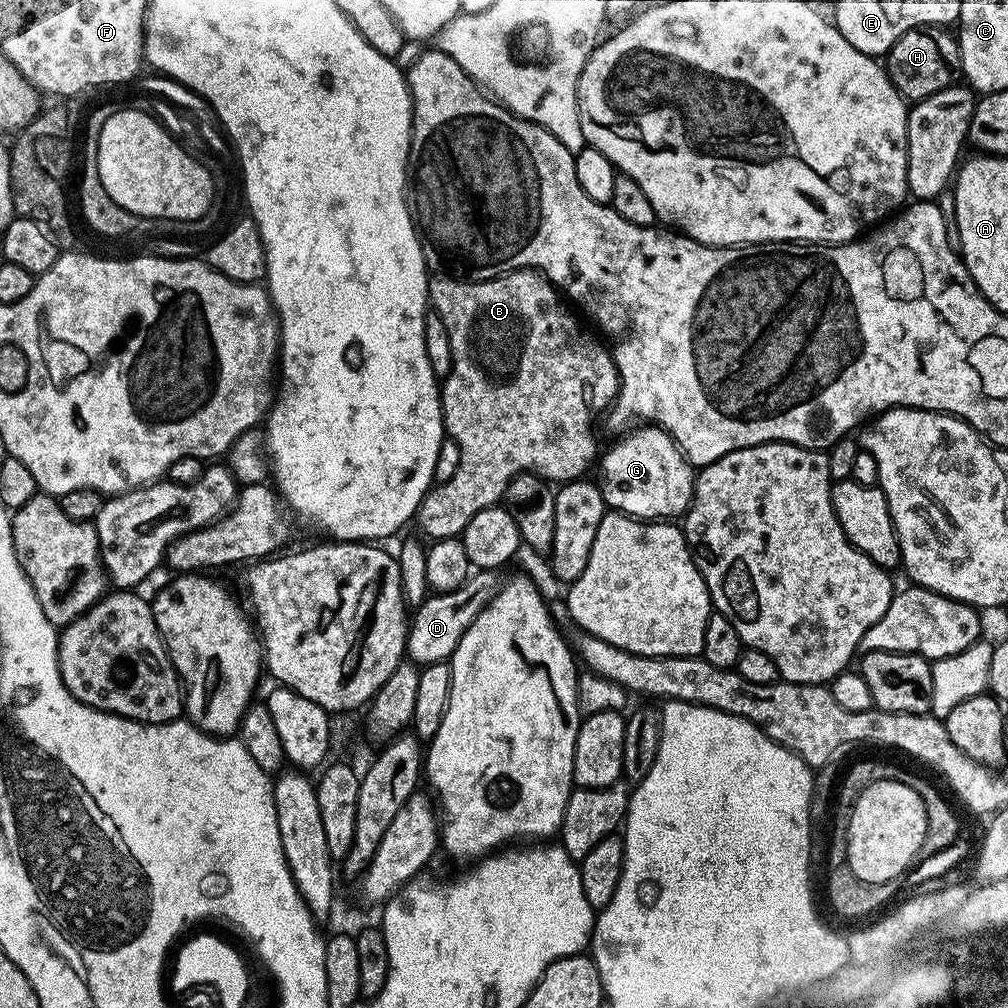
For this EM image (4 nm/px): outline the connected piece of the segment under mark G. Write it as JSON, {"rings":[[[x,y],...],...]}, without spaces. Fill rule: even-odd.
{"rings":[[[655,426],[636,427],[628,430],[633,430],[633,432],[625,431],[623,433],[625,436],[604,456],[602,491],[604,493],[605,505],[609,509],[625,512],[627,516],[638,520],[664,522],[669,518],[683,517],[692,504],[692,491],[696,485],[693,465],[688,463],[683,452],[680,451],[680,445],[663,428]]]}

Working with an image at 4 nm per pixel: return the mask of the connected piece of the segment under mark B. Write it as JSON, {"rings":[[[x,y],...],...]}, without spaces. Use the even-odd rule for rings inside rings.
{"rings":[[[521,270],[519,272],[505,272],[502,276],[495,276],[492,280],[457,280],[443,274],[428,281],[428,298],[435,315],[446,322],[446,334],[450,334],[450,354],[452,355],[452,369],[448,376],[443,377],[440,390],[440,409],[444,415],[444,430],[447,439],[453,440],[458,446],[458,470],[454,470],[454,478],[444,484],[436,484],[429,488],[416,511],[415,523],[420,523],[422,531],[432,540],[445,540],[451,536],[459,537],[464,528],[478,514],[478,510],[486,510],[499,505],[504,498],[504,491],[510,481],[523,472],[532,472],[541,480],[549,482],[567,482],[578,480],[592,464],[596,456],[596,432],[592,427],[596,424],[599,412],[607,413],[613,407],[616,393],[620,390],[620,375],[612,357],[609,345],[595,331],[587,332],[576,321],[577,313],[568,312],[569,305],[562,299],[556,285],[550,283],[547,276],[536,270]]]}

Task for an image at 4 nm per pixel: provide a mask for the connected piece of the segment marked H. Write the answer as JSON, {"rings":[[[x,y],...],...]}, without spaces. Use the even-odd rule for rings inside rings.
{"rings":[[[944,26],[906,30],[906,34],[902,34],[902,38],[898,38],[886,53],[888,77],[905,101],[925,100],[930,98],[930,94],[938,94],[938,90],[946,90],[961,79],[960,42],[948,32],[951,31]]]}

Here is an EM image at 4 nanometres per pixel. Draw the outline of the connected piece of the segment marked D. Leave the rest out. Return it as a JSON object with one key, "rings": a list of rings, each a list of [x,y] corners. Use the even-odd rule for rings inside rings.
{"rings":[[[476,570],[469,575],[462,586],[449,592],[437,592],[425,596],[421,604],[415,605],[408,625],[408,646],[406,656],[417,666],[443,664],[451,661],[462,634],[478,618],[478,614],[490,603],[502,580],[495,571]]]}

